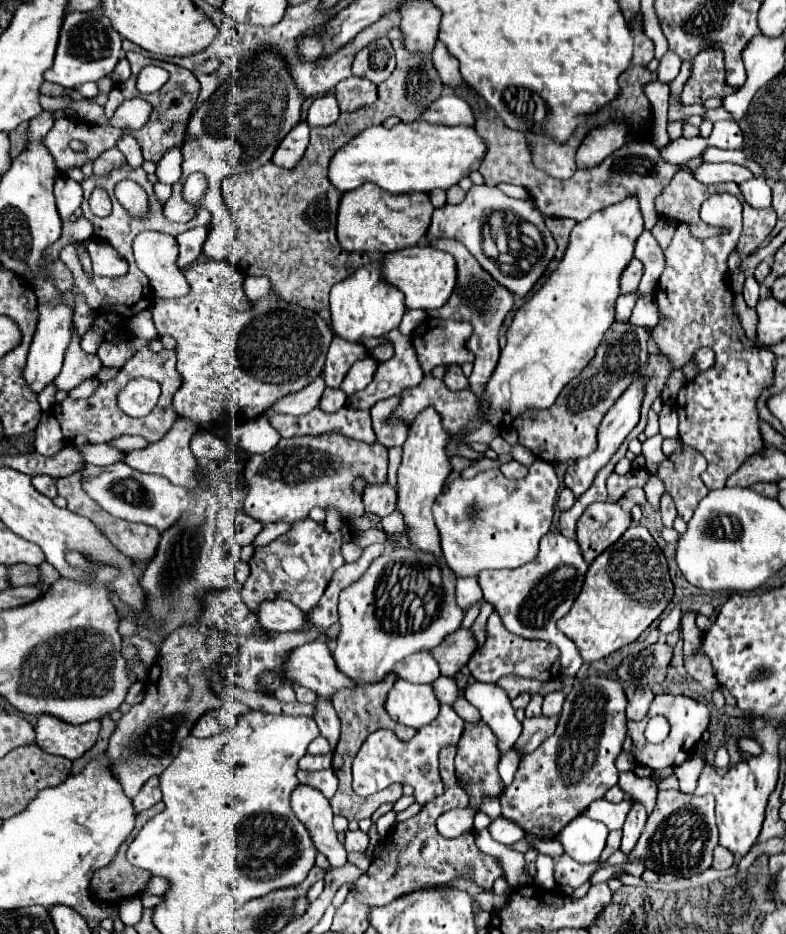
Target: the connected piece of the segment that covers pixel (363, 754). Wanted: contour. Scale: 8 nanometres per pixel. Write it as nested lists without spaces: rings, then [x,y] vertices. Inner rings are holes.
[[[441,704],[439,716],[423,726],[409,742],[401,742],[393,730],[377,730],[373,732],[365,744],[361,746],[355,762],[353,762],[353,790],[359,796],[371,796],[379,790],[385,790],[391,784],[409,784],[415,788],[415,800],[419,804],[431,802],[433,798],[441,796],[445,792],[445,786],[441,786],[439,776],[439,750],[457,744],[463,734],[465,722],[463,718],[447,704]]]

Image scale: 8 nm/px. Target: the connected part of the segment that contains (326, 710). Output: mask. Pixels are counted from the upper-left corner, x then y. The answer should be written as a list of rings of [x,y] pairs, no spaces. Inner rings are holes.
[[[317,694],[315,706],[317,706],[317,714],[313,714],[313,720],[317,722],[321,736],[325,736],[329,740],[331,748],[335,748],[335,744],[339,740],[339,718],[333,710],[333,704],[331,704],[329,698],[321,698]]]

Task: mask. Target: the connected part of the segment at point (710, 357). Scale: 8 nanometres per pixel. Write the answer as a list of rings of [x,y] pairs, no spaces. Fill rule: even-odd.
[[[699,348],[699,350],[693,354],[693,364],[697,366],[699,372],[709,370],[709,368],[715,364],[715,352],[713,352],[711,348]]]

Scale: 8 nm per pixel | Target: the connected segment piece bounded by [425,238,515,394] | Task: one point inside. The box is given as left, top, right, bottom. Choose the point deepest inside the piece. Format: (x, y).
(478, 297)

